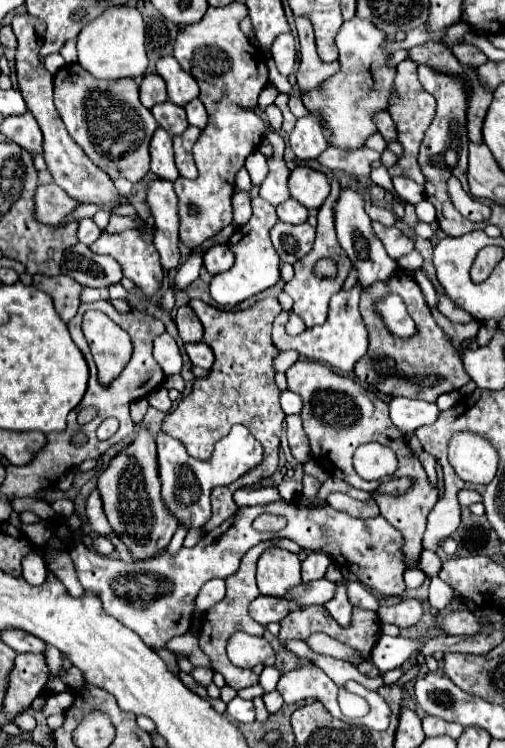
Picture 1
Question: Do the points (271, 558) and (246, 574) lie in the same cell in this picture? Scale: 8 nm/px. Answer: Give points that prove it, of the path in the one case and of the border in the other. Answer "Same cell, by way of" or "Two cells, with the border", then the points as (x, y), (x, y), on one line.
Two cells, with the border (261, 594), (256, 581), (257, 562), (260, 555), (266, 549), (274, 547), (298, 554)

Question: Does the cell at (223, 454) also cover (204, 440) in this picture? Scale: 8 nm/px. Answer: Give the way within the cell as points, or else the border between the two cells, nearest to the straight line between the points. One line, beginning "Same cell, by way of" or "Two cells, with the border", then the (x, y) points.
Two cells, with the border (177, 439), (183, 443), (183, 446), (186, 447), (192, 457), (210, 460), (215, 450), (215, 444), (226, 437), (233, 427)

